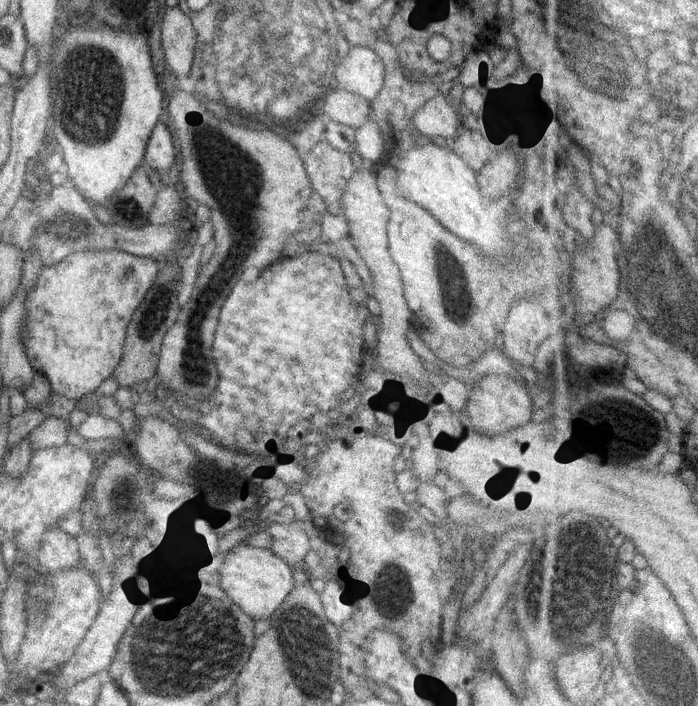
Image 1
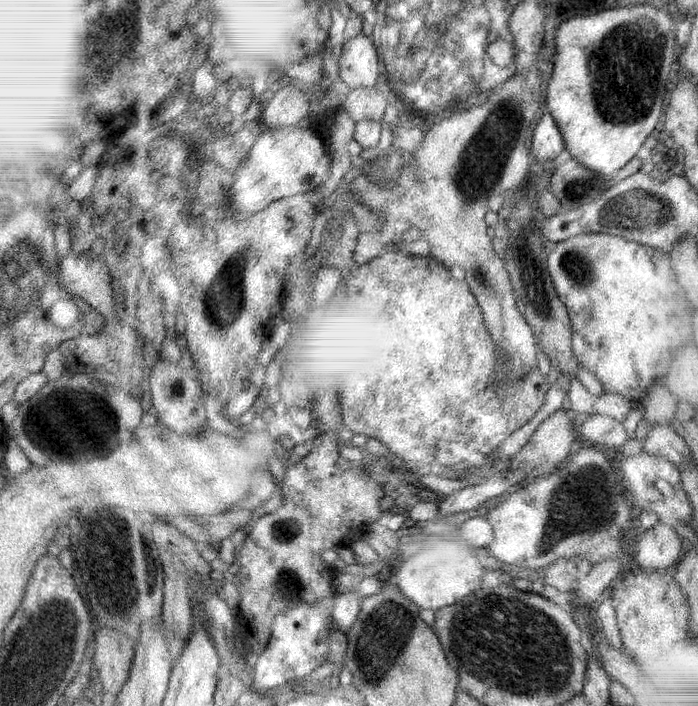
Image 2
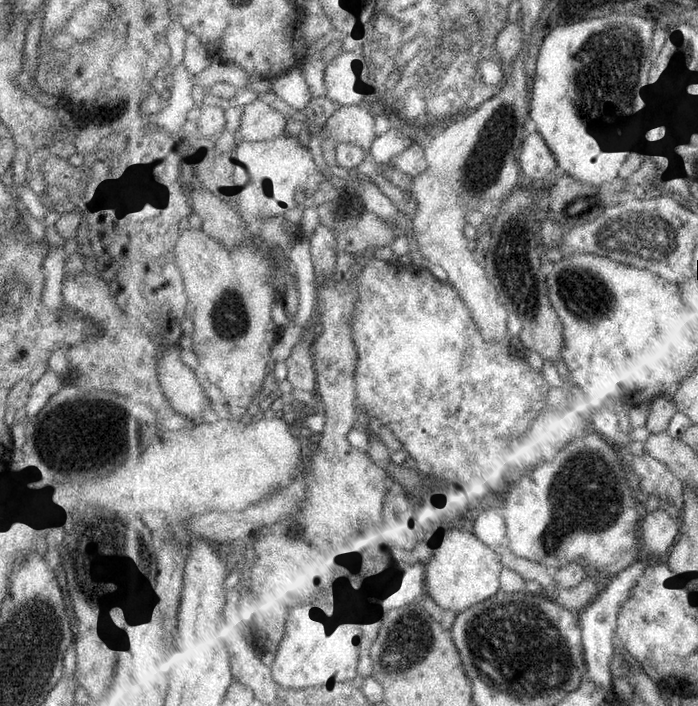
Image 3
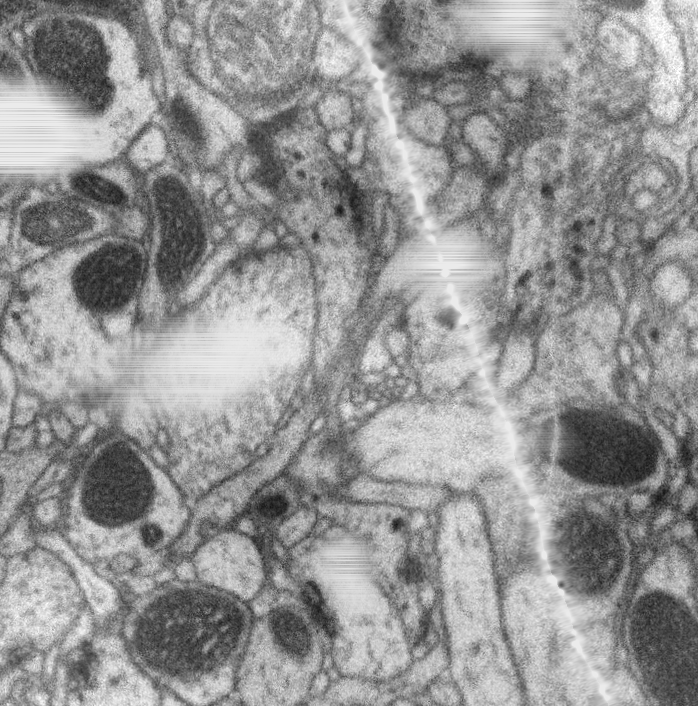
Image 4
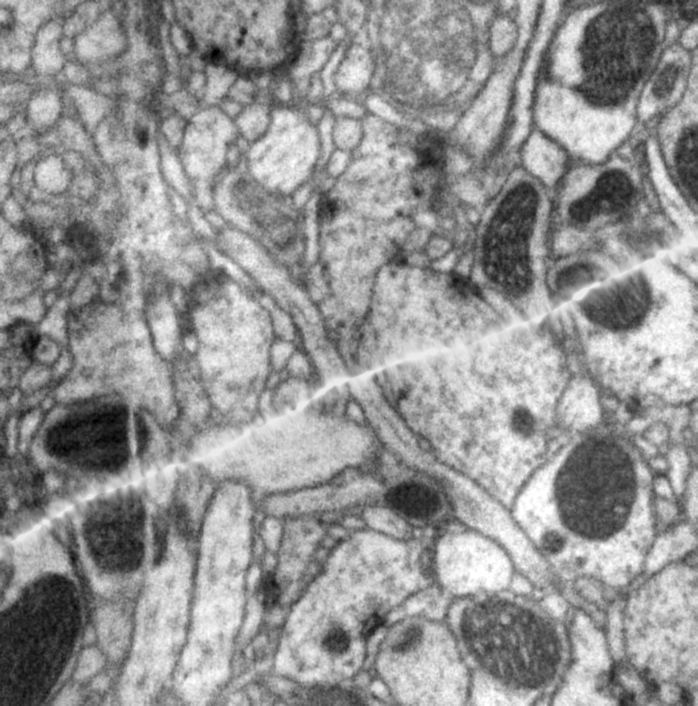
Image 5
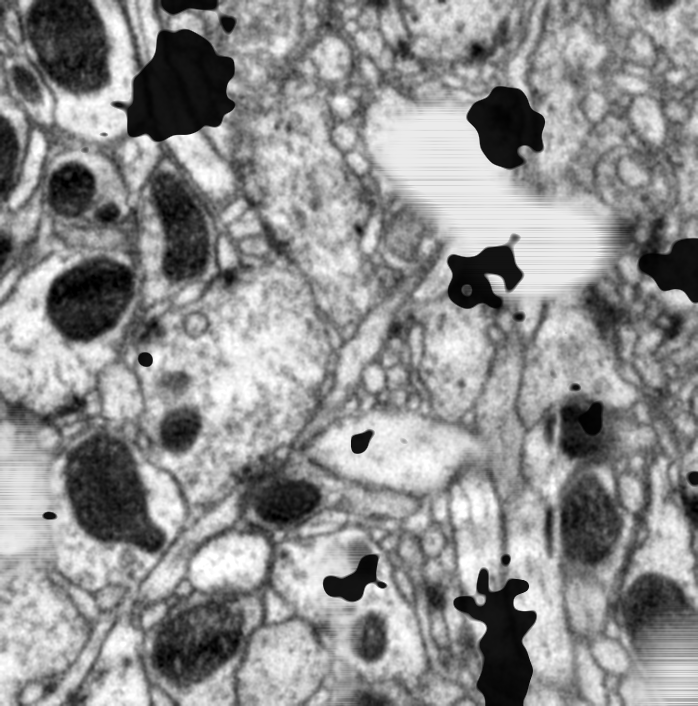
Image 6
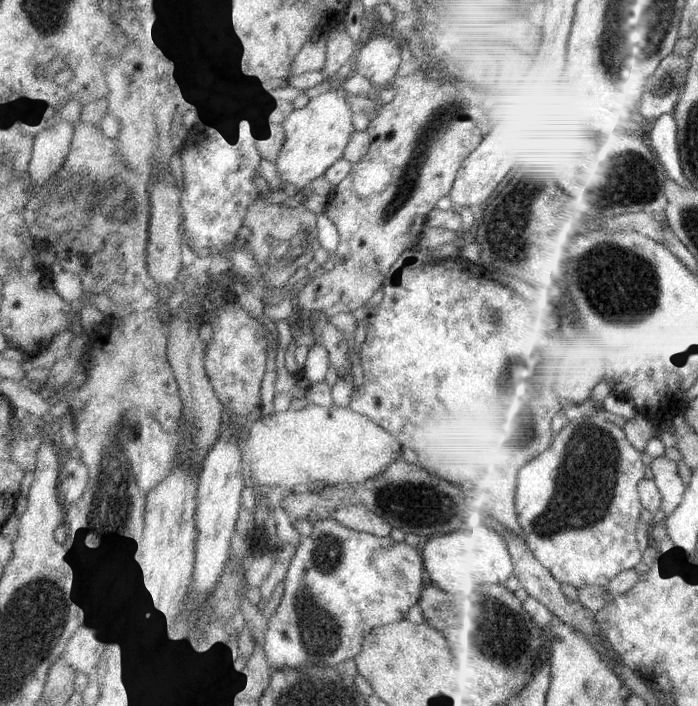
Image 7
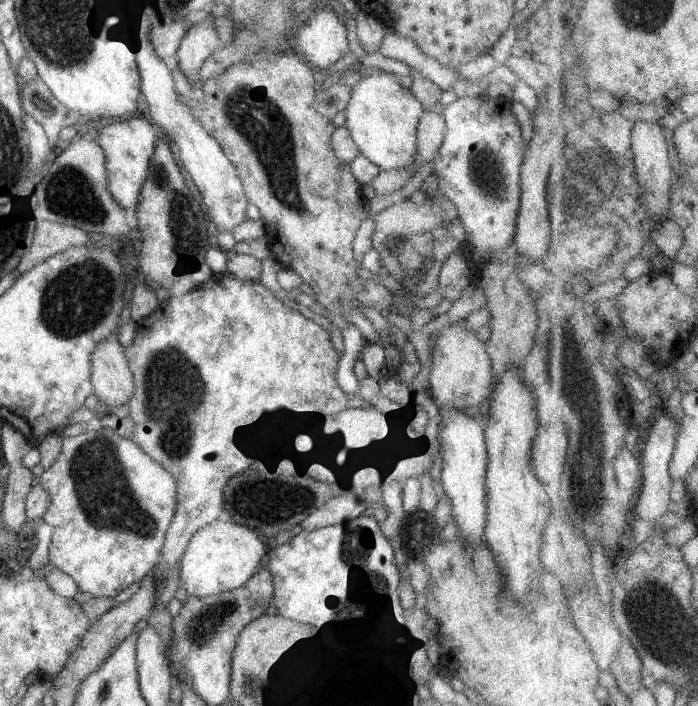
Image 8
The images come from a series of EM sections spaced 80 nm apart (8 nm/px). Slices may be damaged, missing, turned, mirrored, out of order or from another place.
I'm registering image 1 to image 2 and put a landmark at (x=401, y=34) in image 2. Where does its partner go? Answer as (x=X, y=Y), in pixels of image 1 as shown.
(x=304, y=40)

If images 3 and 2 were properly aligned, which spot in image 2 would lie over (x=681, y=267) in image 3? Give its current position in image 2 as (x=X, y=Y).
(x=679, y=241)

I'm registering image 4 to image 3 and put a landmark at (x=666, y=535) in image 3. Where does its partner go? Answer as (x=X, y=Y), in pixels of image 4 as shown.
(x=44, y=523)

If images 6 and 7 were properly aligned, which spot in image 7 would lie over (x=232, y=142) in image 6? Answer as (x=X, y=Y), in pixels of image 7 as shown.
(x=467, y=140)

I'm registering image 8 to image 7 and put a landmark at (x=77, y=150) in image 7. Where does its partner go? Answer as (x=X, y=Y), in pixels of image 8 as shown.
(x=622, y=133)

